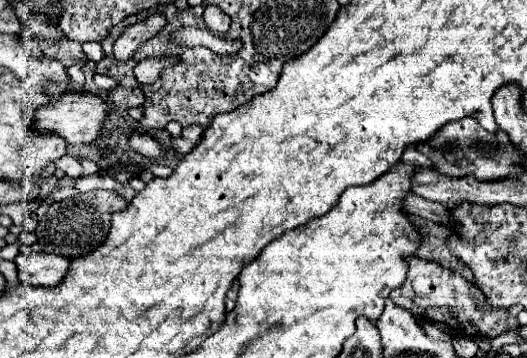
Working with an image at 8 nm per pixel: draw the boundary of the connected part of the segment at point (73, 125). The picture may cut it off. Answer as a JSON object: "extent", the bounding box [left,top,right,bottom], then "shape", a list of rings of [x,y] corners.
{"extent":[34,94,108,144],"shape":[[[70,94],[64,98],[58,98],[54,102],[48,102],[44,106],[38,106],[34,116],[34,128],[40,132],[50,132],[56,136],[62,136],[66,144],[90,144],[100,136],[102,120],[106,118],[108,106],[102,102],[102,98],[94,94]]]}

